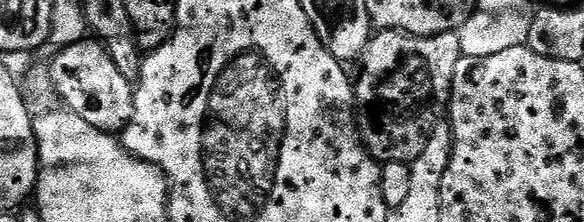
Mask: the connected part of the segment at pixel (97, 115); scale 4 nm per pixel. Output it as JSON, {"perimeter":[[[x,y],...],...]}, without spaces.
{"perimeter":[[[85,39],[55,55],[50,64],[50,76],[55,96],[64,100],[61,101],[63,108],[74,115],[82,115],[82,119],[86,119],[90,127],[98,127],[98,131],[123,134],[134,115],[134,85],[118,71],[104,45],[96,39]]]}

